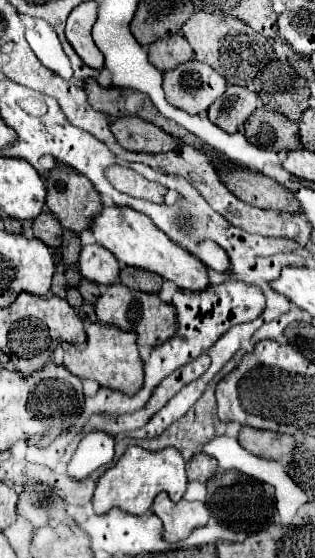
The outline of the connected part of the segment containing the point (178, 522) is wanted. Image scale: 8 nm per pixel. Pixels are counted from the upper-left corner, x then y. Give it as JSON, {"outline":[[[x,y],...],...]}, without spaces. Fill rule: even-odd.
{"outline":[[[161,492],[153,502],[153,512],[163,522],[163,538],[167,542],[177,542],[189,536],[189,532],[197,526],[205,526],[209,520],[209,510],[203,502],[179,500],[173,502],[167,492]]]}

